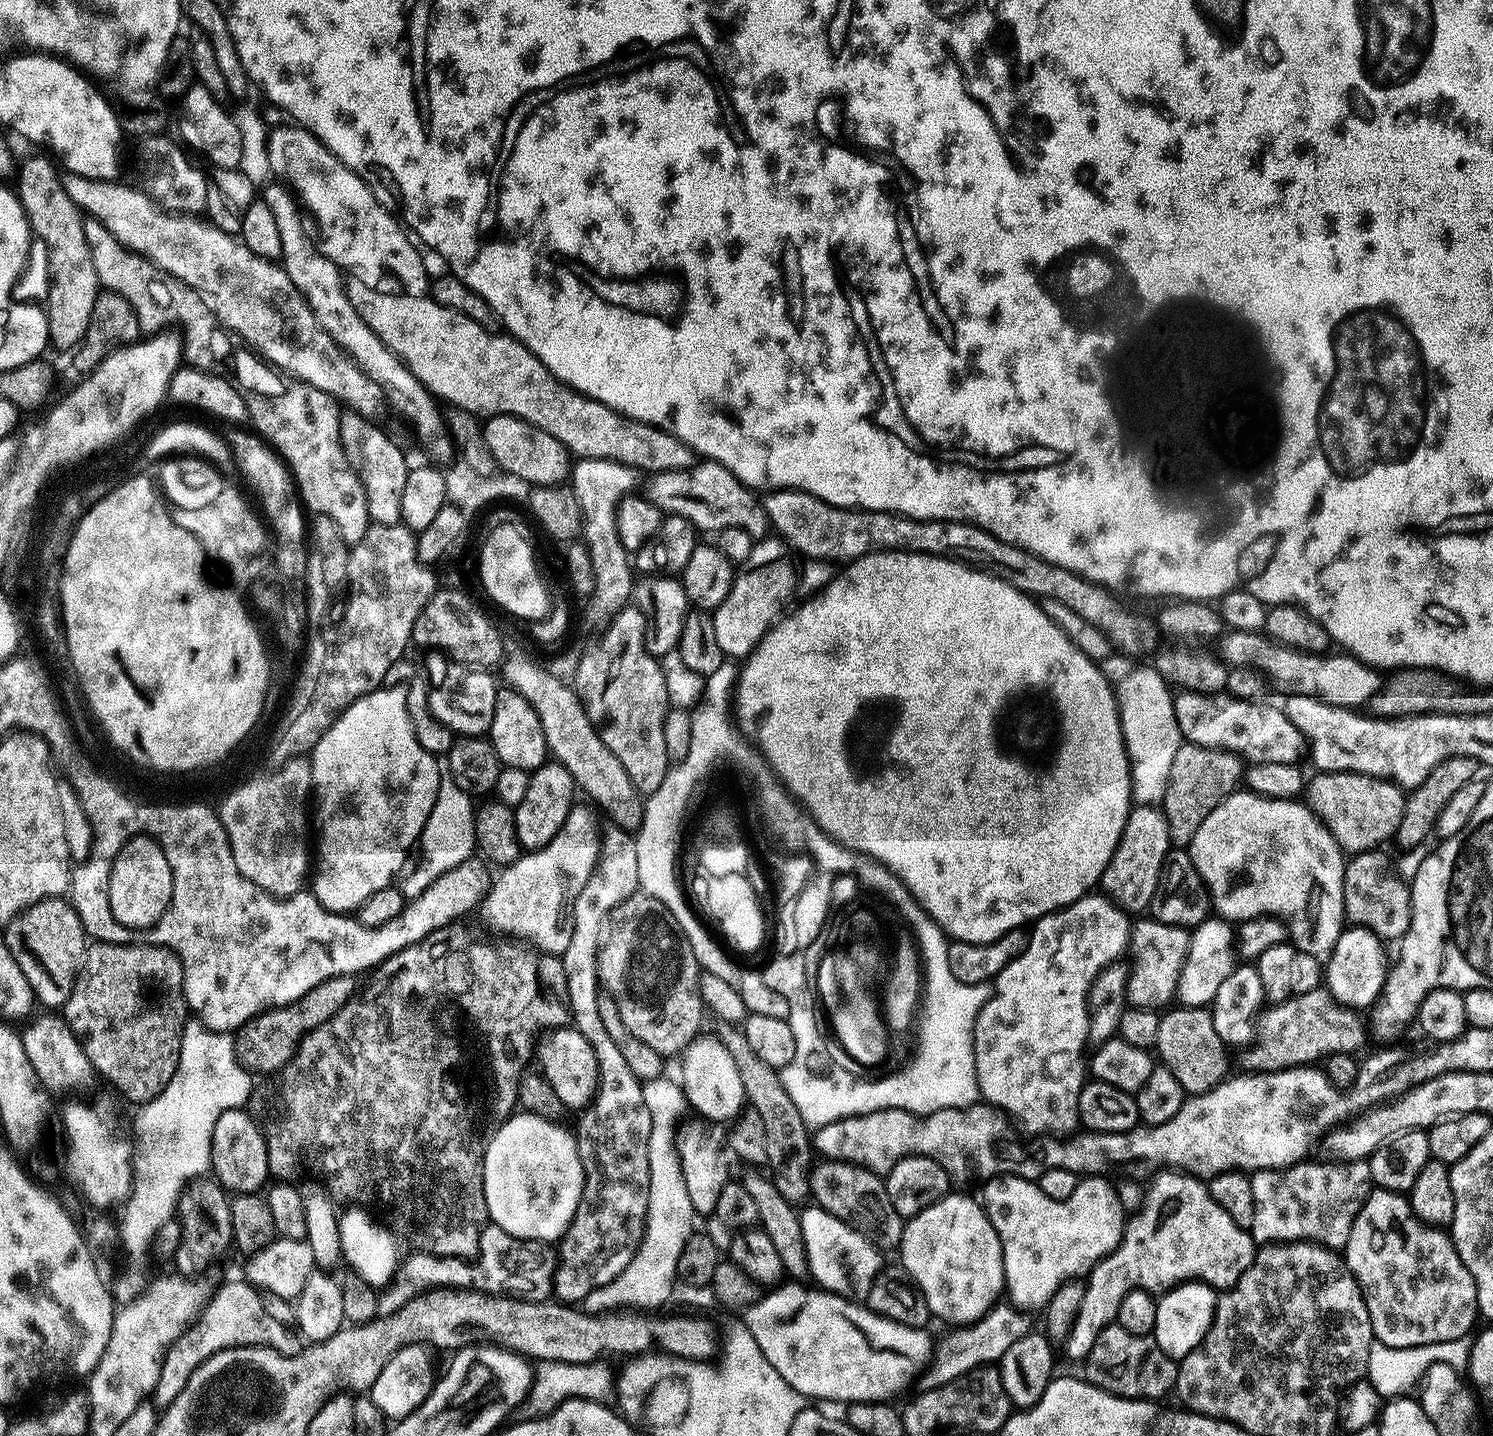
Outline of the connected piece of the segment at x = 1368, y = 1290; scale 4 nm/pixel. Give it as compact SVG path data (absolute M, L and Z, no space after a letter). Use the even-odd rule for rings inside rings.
M1385 1188L1369 1192L1354 1218L1354 1226L1350 1226L1350 1238L1342 1249L1342 1255L1358 1282L1370 1314L1372 1335L1379 1343L1409 1348L1454 1342L1465 1339L1477 1327L1476 1287L1474 1278L1470 1278L1470 1270L1466 1270L1462 1258L1458 1258L1451 1235L1444 1228L1422 1223L1414 1214L1407 1195Z

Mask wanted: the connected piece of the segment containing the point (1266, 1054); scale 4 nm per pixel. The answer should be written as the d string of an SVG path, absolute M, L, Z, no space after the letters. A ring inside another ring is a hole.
M1321 986L1310 990L1310 994L1298 994L1289 996L1280 1004L1272 1004L1265 1007L1258 1018L1258 1035L1239 1054L1240 1068L1245 1072L1277 1072L1287 1068L1298 1068L1301 1066L1312 1066L1325 1056L1333 1056L1339 1052L1359 1053L1359 1048L1367 1040L1370 1040L1370 1028L1359 1011L1347 1008L1339 1004L1327 987Z

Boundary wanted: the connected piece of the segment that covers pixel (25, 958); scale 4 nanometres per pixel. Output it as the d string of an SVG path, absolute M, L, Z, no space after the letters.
M49 898L32 904L9 922L3 929L2 939L10 954L14 954L18 970L26 974L26 982L30 982L33 997L48 1007L45 1009L63 1009L72 993L86 947L84 927L71 903L64 898Z

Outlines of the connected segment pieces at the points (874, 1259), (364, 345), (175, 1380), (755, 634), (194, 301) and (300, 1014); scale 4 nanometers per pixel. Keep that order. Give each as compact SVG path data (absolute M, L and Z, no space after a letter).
M815 1206L800 1212L800 1225L811 1279L816 1279L813 1281L825 1292L833 1292L835 1296L844 1296L853 1302L863 1301L876 1277L881 1275L881 1249L846 1222L834 1218L834 1214Z
M283 182L270 183L263 185L262 198L266 206L270 206L278 226L282 241L279 263L284 273L290 278L290 282L294 282L294 286L308 303L322 330L326 330L326 334L334 338L337 346L383 390L387 407L393 408L402 419L412 423L417 438L428 447L430 455L438 460L446 459L452 450L454 451L454 441L449 435L445 413L440 413L441 405L424 387L424 383L414 378L412 371L381 342L378 334L374 334L374 330L370 330L370 326L366 326L366 322L358 318L358 310L350 306L345 277L340 277L343 276L342 269L334 262L330 262L330 258L323 256L317 241L313 237L312 240L308 237L308 232L304 229L305 213L288 185Z
M243 1279L240 1280L232 1280L221 1288L217 1287L208 1297L208 1305L164 1355L154 1391L157 1405L166 1406L174 1402L174 1398L182 1394L182 1386L186 1386L188 1375L198 1366L202 1366L206 1358L222 1350L238 1346L262 1346L277 1350L292 1350L297 1347L297 1337L284 1332L283 1322L272 1317L275 1315L264 1305L261 1293Z
M764 538L756 543L750 558L746 558L746 562L739 565L738 571L732 577L730 594L726 594L723 602L711 613L714 622L714 634L718 646L722 646L725 657L736 658L732 656L740 656L739 658L747 658L756 649L763 636L771 630L773 624L781 619L782 613L789 607L788 599L794 594L797 595L798 592L798 568L797 565L792 565L791 558L793 559L790 555L790 549L783 540Z
M85 219L84 229L86 242L92 248L94 270L100 279L101 289L122 294L122 298L134 306L141 333L155 333L158 328L156 320L178 320L184 342L184 360L191 367L200 368L204 372L219 373L223 369L220 367L227 362L228 355L232 352L233 337L222 327L204 297L173 276L165 276L144 256L128 251L98 221Z
M335 976L314 986L293 1004L281 1008L268 1008L262 1014L247 1020L234 1033L234 1050L242 1067L249 1074L256 1072L279 1073L284 1064L296 1052L300 1041L318 1026L328 1023L333 1016L339 1016L353 999L352 991L357 981L350 976Z

